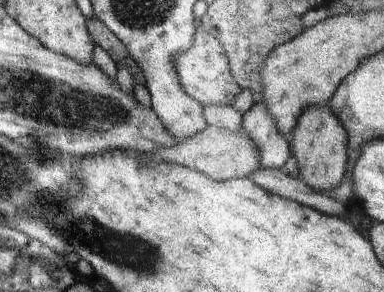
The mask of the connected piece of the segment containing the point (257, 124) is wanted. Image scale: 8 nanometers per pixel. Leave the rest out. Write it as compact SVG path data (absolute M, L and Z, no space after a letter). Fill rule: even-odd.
M257 99L243 115L243 130L256 144L261 167L281 169L292 154L288 137L282 135L264 102Z

